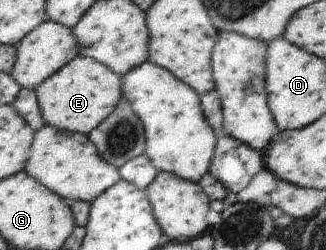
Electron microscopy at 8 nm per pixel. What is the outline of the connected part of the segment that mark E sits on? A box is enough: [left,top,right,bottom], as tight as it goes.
[35,54,124,135]

